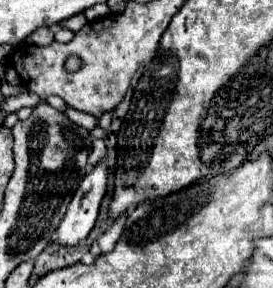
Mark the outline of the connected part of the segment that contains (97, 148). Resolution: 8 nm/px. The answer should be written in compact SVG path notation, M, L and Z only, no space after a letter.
M94 139L94 141L92 141L92 153L90 153L90 157L88 157L88 165L94 167L104 155L106 155L106 145L104 145L104 141L102 141L102 139Z

